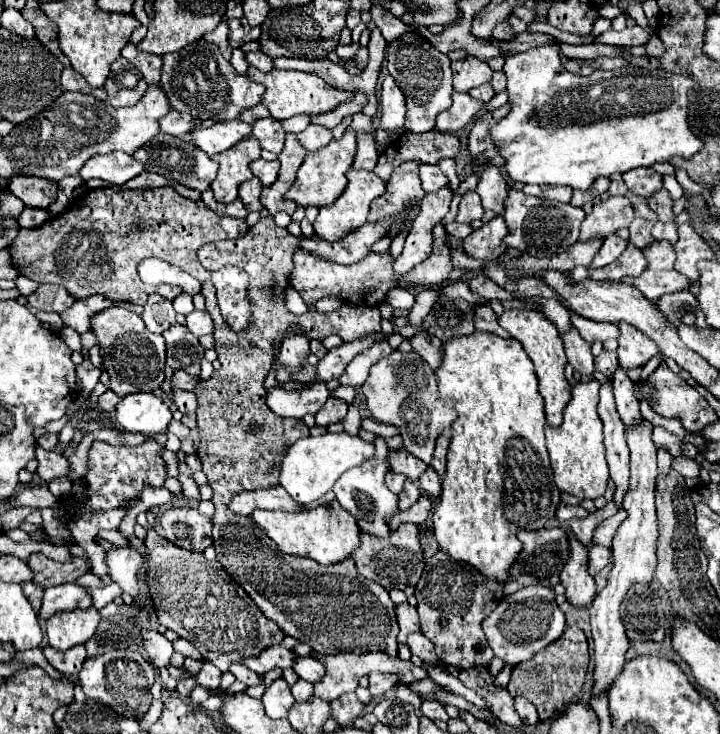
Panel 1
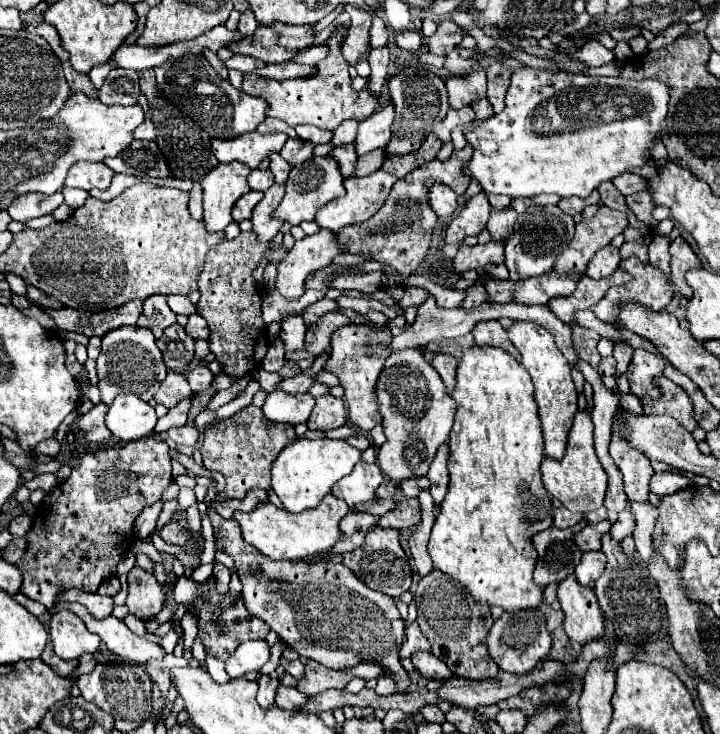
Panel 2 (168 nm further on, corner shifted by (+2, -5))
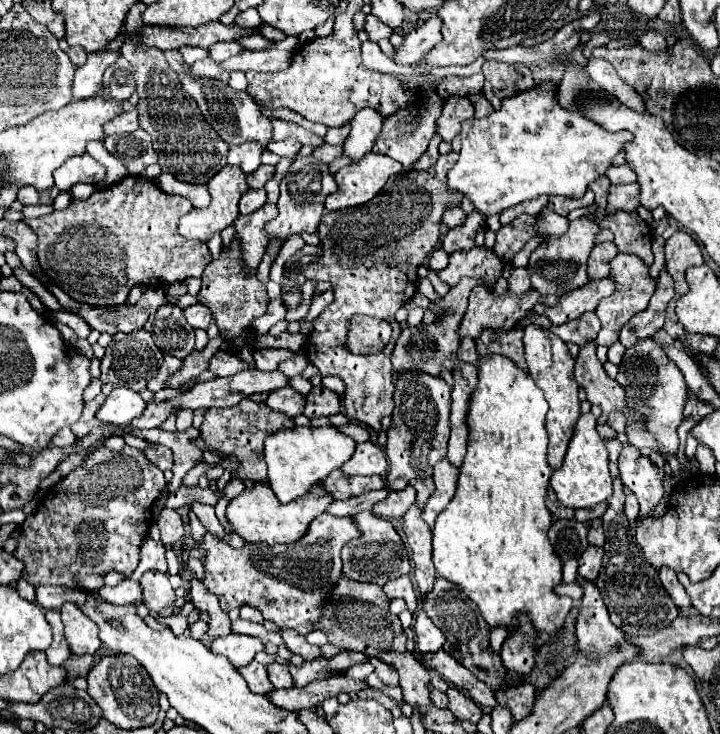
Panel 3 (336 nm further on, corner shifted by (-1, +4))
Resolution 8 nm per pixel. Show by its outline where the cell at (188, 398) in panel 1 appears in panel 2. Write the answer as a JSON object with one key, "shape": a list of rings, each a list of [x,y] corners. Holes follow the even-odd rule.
{"shape":[[[168,371],[166,379],[162,381],[162,387],[156,391],[154,399],[158,403],[162,403],[164,407],[168,409],[174,409],[180,401],[188,399],[192,395],[190,391],[190,385],[186,383],[184,375],[182,373],[174,373],[174,371]]]}

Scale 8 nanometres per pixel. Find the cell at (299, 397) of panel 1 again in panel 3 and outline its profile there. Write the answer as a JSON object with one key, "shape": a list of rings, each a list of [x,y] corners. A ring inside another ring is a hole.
{"shape":[[[285,386],[285,388],[269,392],[269,398],[265,400],[265,404],[275,412],[283,412],[283,414],[295,418],[295,416],[303,414],[305,398],[297,390],[293,390],[291,386]]]}

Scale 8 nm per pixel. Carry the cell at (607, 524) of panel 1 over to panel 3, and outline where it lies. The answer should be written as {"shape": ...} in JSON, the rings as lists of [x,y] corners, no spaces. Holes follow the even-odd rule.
{"shape":[[[627,494],[627,500],[625,500],[625,514],[627,514],[629,522],[635,522],[635,520],[637,520],[637,514],[639,514],[639,502],[637,502],[635,494]]]}

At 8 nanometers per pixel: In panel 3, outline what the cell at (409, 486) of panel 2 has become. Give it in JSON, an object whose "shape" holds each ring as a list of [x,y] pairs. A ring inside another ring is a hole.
{"shape":[[[421,478],[421,480],[417,480],[417,482],[411,482],[411,486],[417,490],[417,500],[415,500],[415,504],[417,504],[419,508],[423,508],[425,502],[429,500],[431,492],[435,490],[433,478]]]}

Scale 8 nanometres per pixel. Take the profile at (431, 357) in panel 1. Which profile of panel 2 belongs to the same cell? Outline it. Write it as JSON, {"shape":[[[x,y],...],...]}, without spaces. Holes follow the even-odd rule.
{"shape":[[[436,353],[434,359],[430,361],[430,365],[442,377],[442,381],[444,381],[444,385],[446,385],[448,391],[452,391],[454,381],[456,381],[454,379],[454,375],[456,375],[456,363],[458,363],[458,359],[454,355],[446,355],[446,353]]]}

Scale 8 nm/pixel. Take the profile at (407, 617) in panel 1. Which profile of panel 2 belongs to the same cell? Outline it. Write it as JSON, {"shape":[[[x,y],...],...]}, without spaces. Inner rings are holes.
{"shape":[[[416,621],[406,625],[406,641],[400,647],[400,657],[410,657],[414,651],[430,651],[430,645]]]}

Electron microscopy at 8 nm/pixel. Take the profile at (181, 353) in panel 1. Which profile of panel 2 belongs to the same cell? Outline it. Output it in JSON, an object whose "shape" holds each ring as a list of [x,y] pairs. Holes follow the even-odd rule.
{"shape":[[[178,323],[164,329],[164,335],[158,339],[158,347],[164,355],[168,369],[184,369],[194,359],[194,339],[190,339]]]}

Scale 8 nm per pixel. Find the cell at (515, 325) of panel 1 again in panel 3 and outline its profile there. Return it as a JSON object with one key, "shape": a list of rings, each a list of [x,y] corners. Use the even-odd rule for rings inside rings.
{"shape":[[[537,324],[525,326],[523,344],[525,344],[525,360],[527,360],[529,376],[545,392],[545,400],[549,402],[549,412],[547,412],[547,420],[545,420],[545,426],[547,426],[547,432],[549,432],[547,462],[549,462],[551,470],[557,470],[563,464],[563,458],[565,458],[567,446],[571,442],[577,418],[581,416],[579,398],[577,398],[579,386],[573,378],[575,360],[571,358],[567,344],[557,334],[553,334],[551,330],[547,330],[543,326],[537,326]]]}

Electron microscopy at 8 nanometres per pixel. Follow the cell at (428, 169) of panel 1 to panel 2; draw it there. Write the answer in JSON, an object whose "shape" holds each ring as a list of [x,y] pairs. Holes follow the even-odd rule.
{"shape":[[[434,183],[434,187],[430,187],[430,195],[428,195],[428,203],[432,207],[432,211],[438,217],[448,217],[456,211],[458,207],[458,195],[444,183]]]}

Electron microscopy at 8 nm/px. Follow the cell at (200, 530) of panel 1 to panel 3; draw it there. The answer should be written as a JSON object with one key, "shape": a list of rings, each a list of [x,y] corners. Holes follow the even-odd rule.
{"shape":[[[163,508],[157,514],[157,526],[159,526],[159,532],[161,532],[161,542],[165,546],[175,544],[185,532],[181,516],[175,510],[169,510],[169,508]]]}

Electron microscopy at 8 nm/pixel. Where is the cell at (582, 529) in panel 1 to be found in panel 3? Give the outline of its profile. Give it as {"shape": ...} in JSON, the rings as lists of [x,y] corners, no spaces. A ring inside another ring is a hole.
{"shape":[[[599,518],[591,520],[591,530],[589,530],[589,536],[587,536],[589,544],[593,546],[603,546],[605,544],[605,534],[603,534],[603,522]]]}

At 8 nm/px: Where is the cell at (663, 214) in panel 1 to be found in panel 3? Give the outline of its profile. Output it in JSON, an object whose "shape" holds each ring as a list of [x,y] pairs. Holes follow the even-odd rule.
{"shape":[[[635,182],[623,184],[623,186],[611,186],[605,216],[615,214],[617,210],[633,212],[633,210],[637,210],[637,206],[639,206],[639,186]]]}

